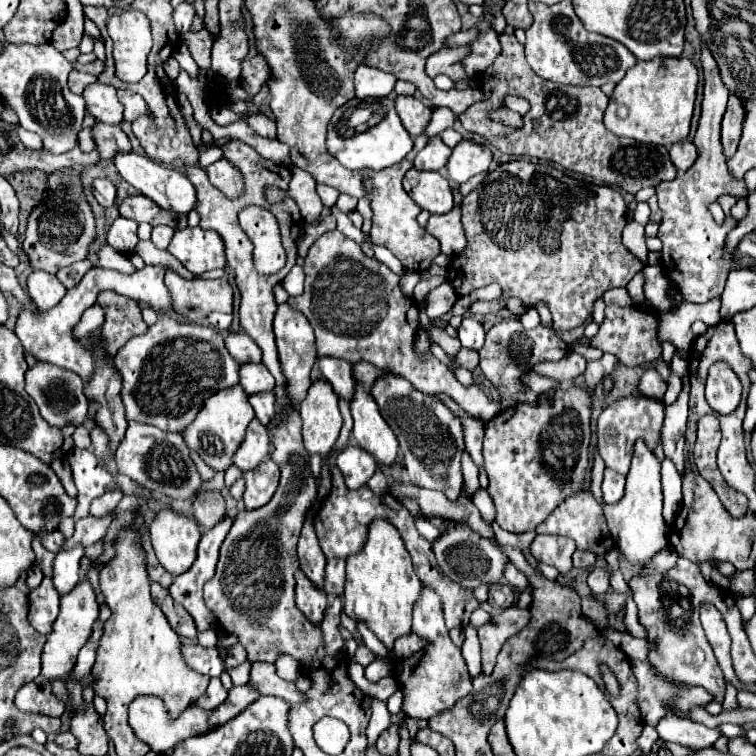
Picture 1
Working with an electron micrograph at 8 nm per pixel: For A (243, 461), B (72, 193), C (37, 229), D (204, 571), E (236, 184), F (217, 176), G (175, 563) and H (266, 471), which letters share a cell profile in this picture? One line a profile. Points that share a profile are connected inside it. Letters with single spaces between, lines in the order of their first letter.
A
B C
D
E F
G
H

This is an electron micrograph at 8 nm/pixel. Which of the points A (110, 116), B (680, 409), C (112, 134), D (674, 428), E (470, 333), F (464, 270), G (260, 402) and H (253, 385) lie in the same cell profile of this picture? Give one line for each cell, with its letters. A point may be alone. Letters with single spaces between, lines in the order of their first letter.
A
B D
C
E
F
G
H

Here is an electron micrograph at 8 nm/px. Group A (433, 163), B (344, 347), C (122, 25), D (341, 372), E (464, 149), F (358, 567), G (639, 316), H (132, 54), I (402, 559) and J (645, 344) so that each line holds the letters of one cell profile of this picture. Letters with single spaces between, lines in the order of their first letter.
A
B
C H
D
E
F I
G J

